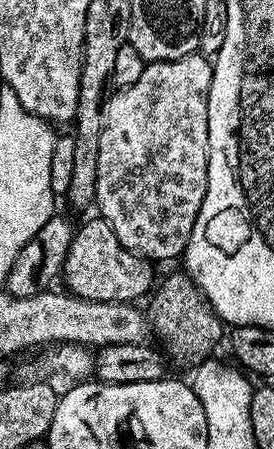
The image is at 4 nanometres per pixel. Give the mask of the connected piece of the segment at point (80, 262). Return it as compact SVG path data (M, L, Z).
M102 218L94 219L85 221L83 225L80 223L75 229L75 237L69 246L69 254L61 273L62 283L67 283L66 291L72 296L93 302L139 302L157 284L157 276L155 280L155 272L151 269L154 268L152 261L125 250L125 246L117 242L110 224Z

